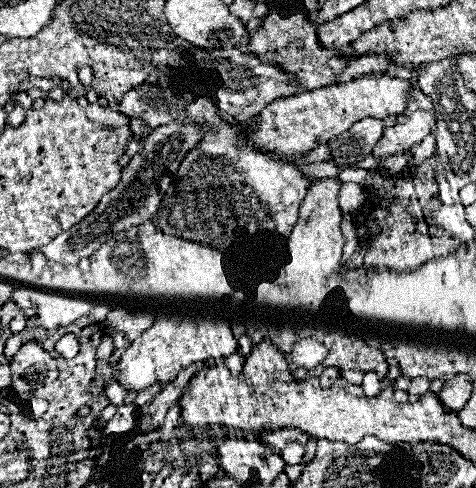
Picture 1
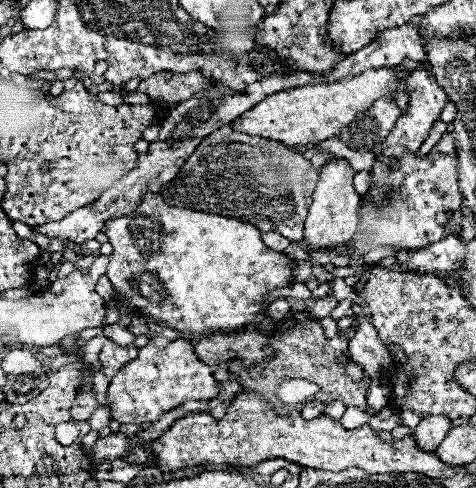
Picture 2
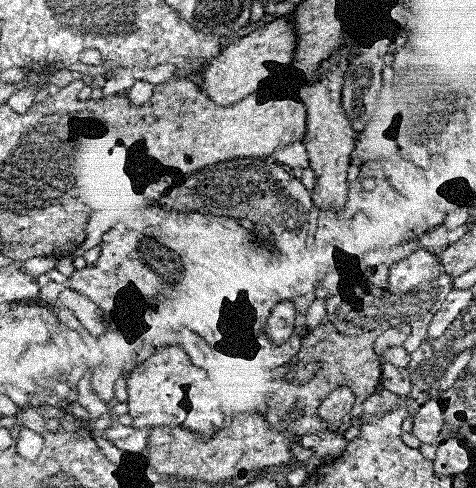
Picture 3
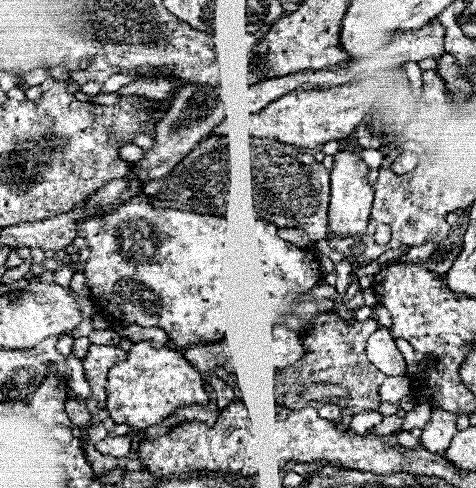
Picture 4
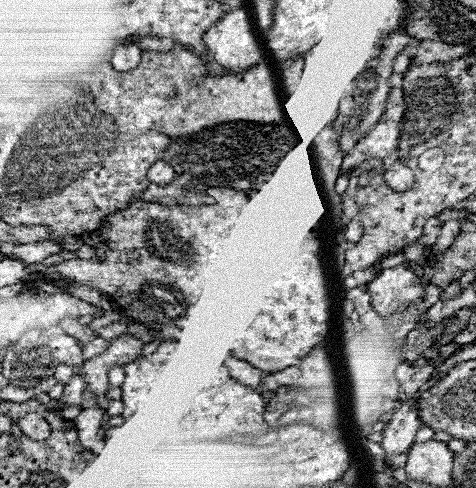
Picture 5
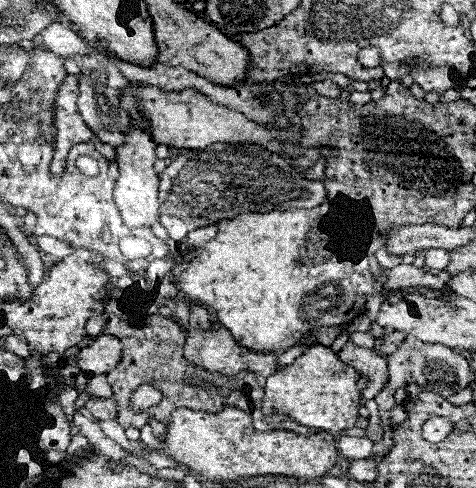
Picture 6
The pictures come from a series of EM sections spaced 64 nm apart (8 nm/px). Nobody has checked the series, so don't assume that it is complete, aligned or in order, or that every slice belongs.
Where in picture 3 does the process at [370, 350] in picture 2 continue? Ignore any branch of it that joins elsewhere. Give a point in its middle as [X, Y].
[398, 356]

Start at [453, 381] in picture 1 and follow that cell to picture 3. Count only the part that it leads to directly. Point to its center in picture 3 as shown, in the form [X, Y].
[427, 425]

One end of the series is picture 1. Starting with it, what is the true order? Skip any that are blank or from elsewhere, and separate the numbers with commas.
1, 2, 4, 6, 5, 3

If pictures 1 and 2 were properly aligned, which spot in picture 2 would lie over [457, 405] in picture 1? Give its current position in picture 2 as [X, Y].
[439, 439]

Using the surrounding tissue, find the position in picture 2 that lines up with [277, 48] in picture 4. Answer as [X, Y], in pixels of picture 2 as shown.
[264, 49]

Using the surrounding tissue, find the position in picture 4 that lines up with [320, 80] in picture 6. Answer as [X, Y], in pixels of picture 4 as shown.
[140, 81]

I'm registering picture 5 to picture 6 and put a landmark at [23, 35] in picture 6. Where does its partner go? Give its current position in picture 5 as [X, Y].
[458, 49]

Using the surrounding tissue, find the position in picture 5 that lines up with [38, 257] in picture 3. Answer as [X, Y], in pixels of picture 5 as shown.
[42, 245]

